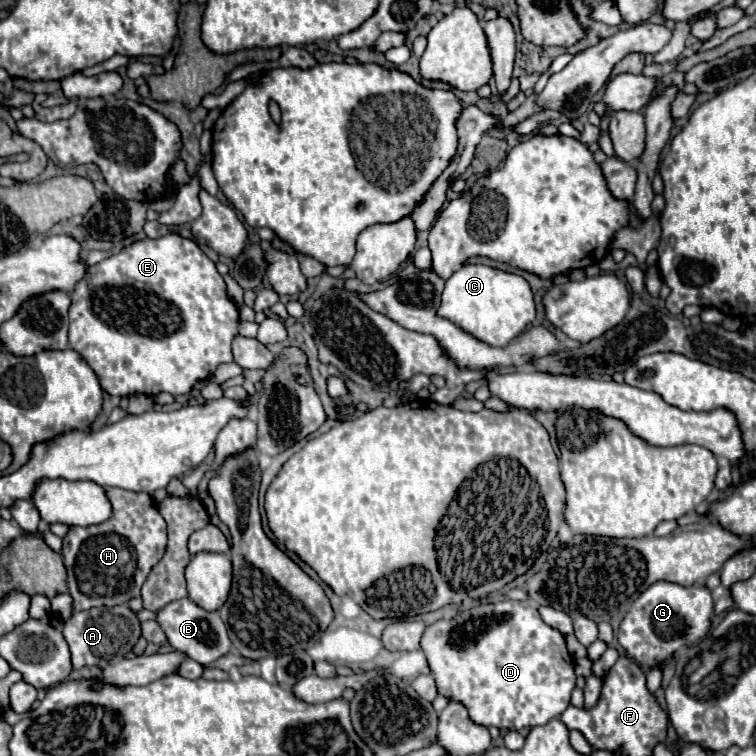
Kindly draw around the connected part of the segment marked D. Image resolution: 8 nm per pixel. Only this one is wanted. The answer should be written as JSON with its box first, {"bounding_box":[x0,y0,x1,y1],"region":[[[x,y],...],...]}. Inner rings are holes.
{"bounding_box":[420,600,576,730],"region":[[[502,600],[476,606],[448,620],[436,620],[426,626],[420,648],[428,660],[430,674],[436,680],[438,694],[452,702],[464,704],[470,720],[480,726],[496,726],[502,730],[532,728],[558,718],[566,706],[570,706],[570,694],[576,686],[574,658],[568,658],[564,634],[544,624],[538,608],[530,602]]]}

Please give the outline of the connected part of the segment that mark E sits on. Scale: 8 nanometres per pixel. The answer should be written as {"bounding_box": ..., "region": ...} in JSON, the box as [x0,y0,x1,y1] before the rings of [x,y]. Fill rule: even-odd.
{"bounding_box":[68,234,238,396],"region":[[[166,234],[160,238],[142,238],[136,240],[132,244],[128,244],[126,248],[122,248],[118,254],[112,254],[110,258],[104,258],[102,262],[88,266],[88,272],[84,274],[84,280],[80,280],[80,284],[76,284],[76,288],[70,292],[70,300],[72,300],[72,308],[70,308],[70,332],[68,332],[68,340],[70,340],[70,348],[74,348],[86,362],[88,366],[96,372],[100,386],[104,392],[108,392],[110,396],[130,396],[130,394],[146,394],[146,396],[156,396],[160,392],[168,392],[168,394],[188,394],[192,390],[192,386],[200,380],[206,380],[220,364],[232,362],[232,342],[238,336],[238,308],[232,302],[232,298],[226,292],[226,284],[222,280],[222,276],[216,270],[216,264],[196,246],[196,242],[186,240],[178,234]]]}

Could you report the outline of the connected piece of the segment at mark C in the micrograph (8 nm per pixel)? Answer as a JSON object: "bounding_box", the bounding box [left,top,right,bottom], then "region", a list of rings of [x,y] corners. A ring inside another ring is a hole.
{"bounding_box":[438,264,536,348],"region":[[[466,264],[446,280],[438,316],[454,322],[480,342],[502,348],[532,324],[536,310],[532,290],[522,276],[482,264]]]}

